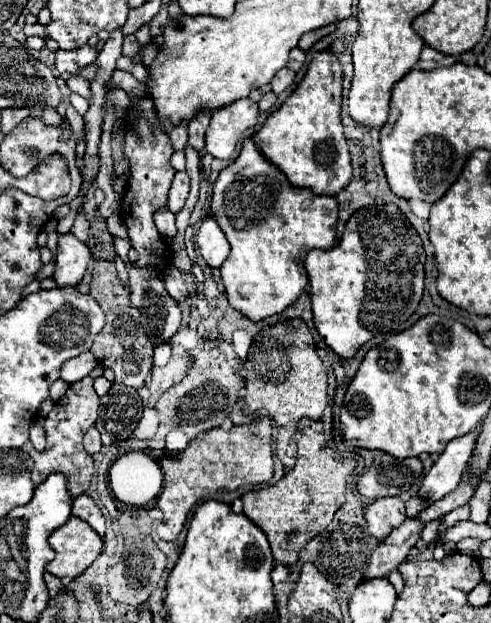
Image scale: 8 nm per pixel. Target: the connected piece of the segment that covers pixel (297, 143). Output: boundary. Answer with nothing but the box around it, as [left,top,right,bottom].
[254,51,352,195]

